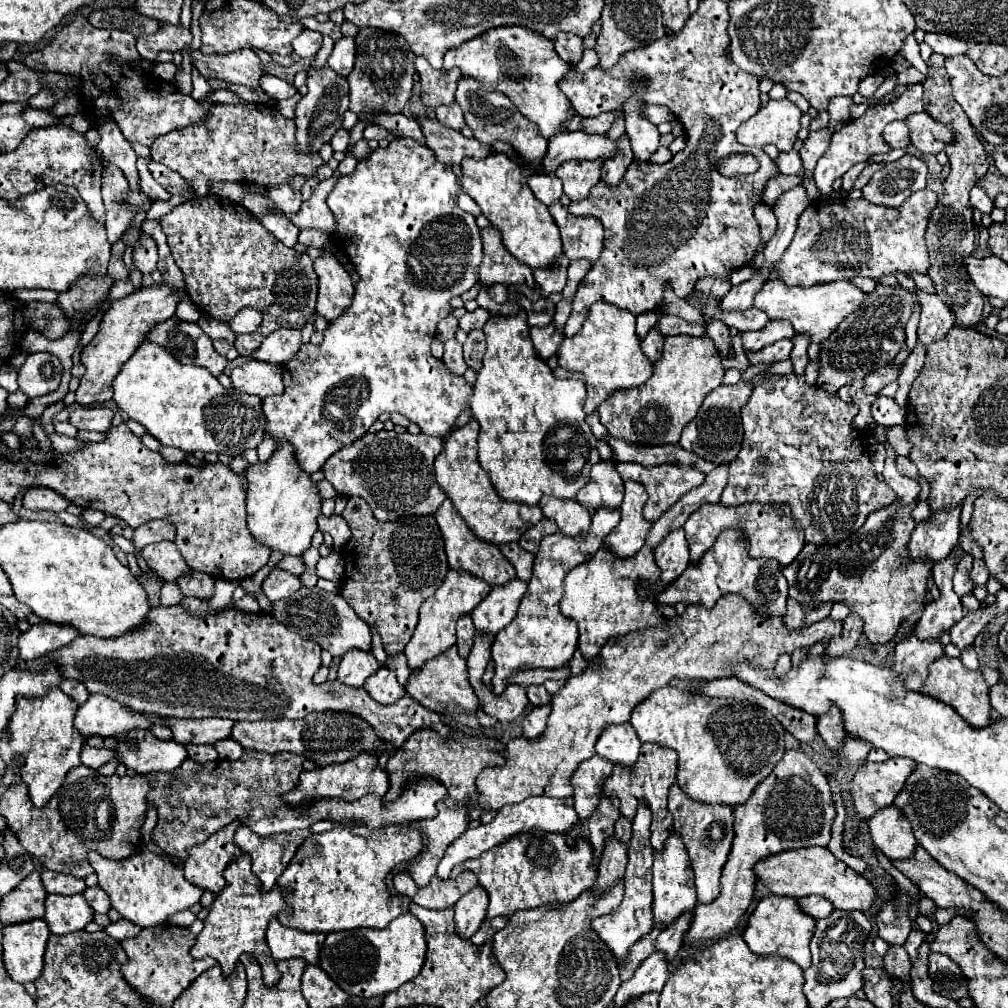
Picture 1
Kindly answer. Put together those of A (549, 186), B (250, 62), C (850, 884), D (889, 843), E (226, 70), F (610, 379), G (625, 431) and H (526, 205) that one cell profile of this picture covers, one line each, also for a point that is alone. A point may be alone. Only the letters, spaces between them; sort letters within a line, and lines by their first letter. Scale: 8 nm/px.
A
B E
C
D
F
G
H

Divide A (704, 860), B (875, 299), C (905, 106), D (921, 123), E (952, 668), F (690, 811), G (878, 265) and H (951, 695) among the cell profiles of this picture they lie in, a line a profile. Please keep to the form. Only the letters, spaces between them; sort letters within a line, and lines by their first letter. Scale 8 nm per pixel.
A F
B
C
D
E H
G

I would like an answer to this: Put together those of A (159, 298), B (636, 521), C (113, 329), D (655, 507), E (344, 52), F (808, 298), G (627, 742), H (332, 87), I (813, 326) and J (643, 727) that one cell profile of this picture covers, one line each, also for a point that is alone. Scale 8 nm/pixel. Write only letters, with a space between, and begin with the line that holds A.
A C
B
D
E
F I
G
H
J

